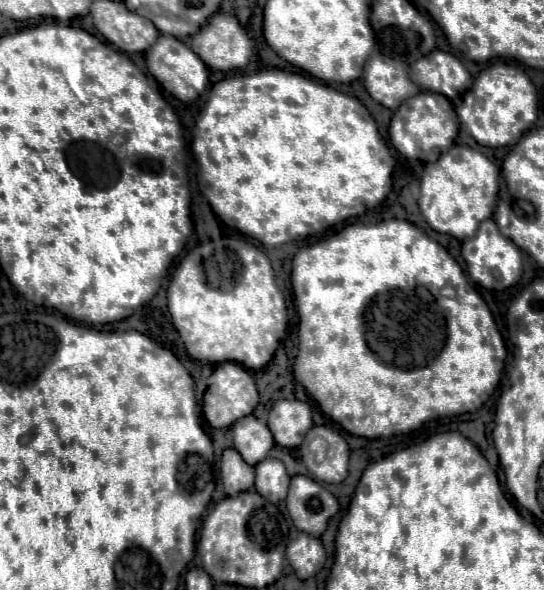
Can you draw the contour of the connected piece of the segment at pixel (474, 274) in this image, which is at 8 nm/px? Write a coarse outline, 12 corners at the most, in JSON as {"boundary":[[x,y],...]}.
{"boundary":[[493,219],[463,241],[469,277],[485,289],[513,287],[521,249]]}

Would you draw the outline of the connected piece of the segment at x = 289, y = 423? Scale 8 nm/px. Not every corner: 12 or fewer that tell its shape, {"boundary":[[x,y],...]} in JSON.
{"boundary":[[273,403],[267,423],[275,443],[299,447],[313,427],[309,405]]}

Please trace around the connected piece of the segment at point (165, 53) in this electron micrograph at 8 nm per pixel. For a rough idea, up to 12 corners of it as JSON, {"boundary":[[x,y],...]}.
{"boundary":[[177,37],[147,49],[149,73],[179,101],[209,85],[205,63]]}

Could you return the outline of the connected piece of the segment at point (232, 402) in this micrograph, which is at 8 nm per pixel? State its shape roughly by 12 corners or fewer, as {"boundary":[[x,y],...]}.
{"boundary":[[239,363],[213,367],[202,415],[231,427],[259,403],[253,377]]}

